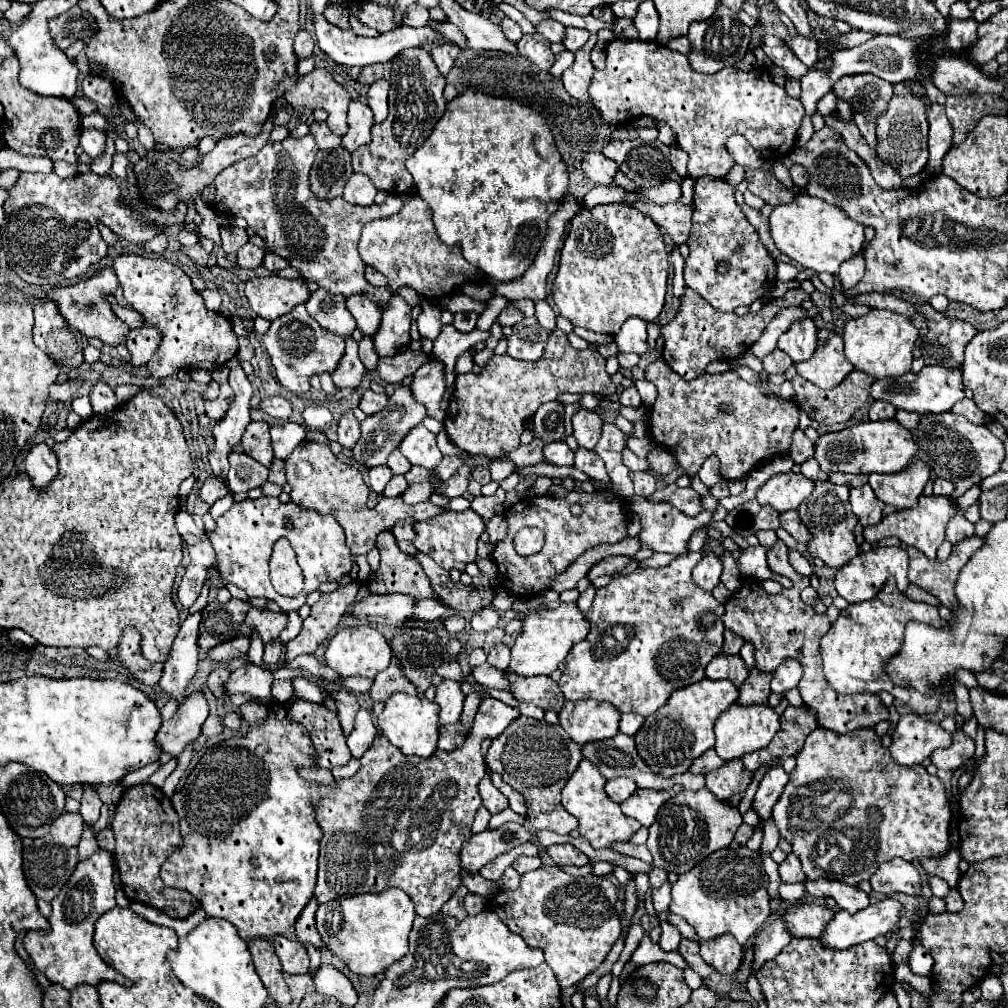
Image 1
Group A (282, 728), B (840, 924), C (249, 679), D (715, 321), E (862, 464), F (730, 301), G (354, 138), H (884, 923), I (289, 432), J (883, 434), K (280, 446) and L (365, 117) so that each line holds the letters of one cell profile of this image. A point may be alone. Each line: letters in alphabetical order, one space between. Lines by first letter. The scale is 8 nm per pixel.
A
B H
C
D
E J
F
G L
I K

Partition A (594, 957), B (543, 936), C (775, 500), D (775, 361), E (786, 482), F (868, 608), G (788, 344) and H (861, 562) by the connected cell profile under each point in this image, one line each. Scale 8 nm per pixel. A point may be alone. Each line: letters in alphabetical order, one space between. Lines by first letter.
A B
C E
D
F
G
H

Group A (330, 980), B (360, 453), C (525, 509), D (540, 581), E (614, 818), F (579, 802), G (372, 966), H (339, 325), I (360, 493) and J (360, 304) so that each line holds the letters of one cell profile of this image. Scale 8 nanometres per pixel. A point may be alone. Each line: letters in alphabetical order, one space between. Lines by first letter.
A
B
C D
E F
G
H
I
J

